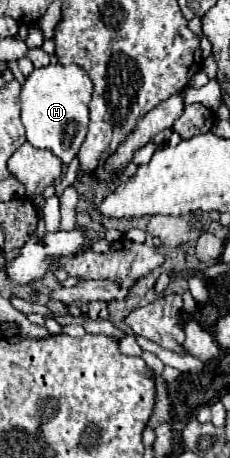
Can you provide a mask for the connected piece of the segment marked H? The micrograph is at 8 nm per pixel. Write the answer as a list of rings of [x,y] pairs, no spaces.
[[[50,64],[36,68],[26,78],[20,92],[20,118],[26,128],[26,140],[34,148],[54,152],[68,166],[76,158],[78,148],[86,138],[90,94],[92,82],[88,74],[76,64]]]

